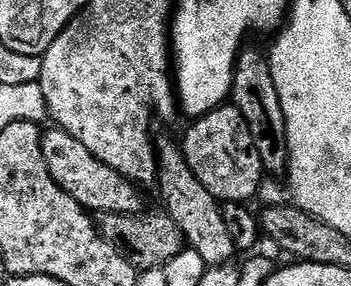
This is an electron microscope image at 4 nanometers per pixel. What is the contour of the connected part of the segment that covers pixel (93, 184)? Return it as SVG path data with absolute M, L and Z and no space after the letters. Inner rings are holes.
M58 128L42 131L41 152L45 156L45 168L49 168L49 176L77 204L81 204L88 212L101 214L137 214L144 209L143 198L139 195L140 187L128 178L123 178L107 164L101 164L85 144L73 140L69 132Z

